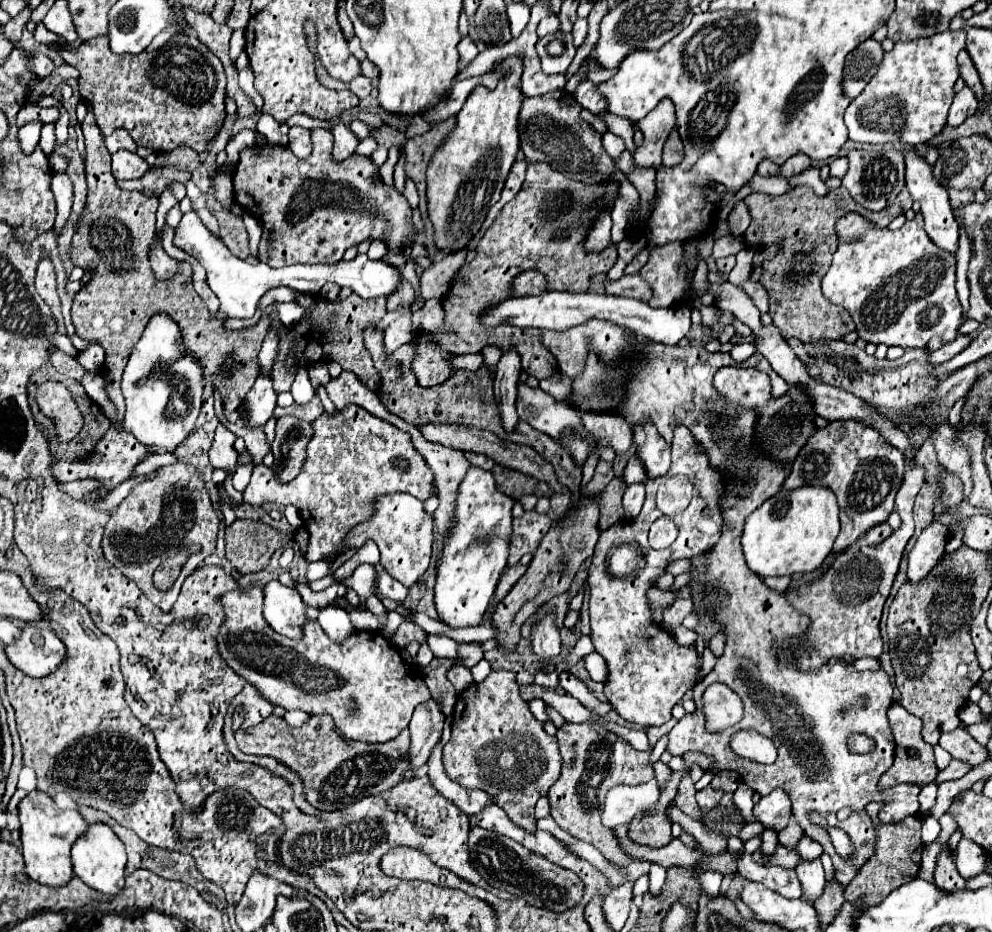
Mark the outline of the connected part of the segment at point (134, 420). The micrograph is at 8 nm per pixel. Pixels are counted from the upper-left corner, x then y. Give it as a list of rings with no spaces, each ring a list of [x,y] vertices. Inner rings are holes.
[[[166,314],[155,316],[137,346],[131,350],[123,372],[123,396],[127,412],[123,428],[131,432],[151,454],[175,452],[189,436],[201,412],[201,366],[181,350],[181,331]]]

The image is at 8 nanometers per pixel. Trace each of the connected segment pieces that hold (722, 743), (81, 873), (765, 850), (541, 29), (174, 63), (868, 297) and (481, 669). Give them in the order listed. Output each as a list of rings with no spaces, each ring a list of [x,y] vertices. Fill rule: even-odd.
[[[587,320],[581,326],[575,326],[567,332],[549,332],[549,330],[541,330],[543,332],[543,344],[549,348],[549,352],[557,358],[559,370],[567,376],[577,376],[581,372],[581,368],[585,366],[585,358],[587,358],[587,350],[589,346],[595,346],[599,356],[607,362],[615,362],[615,360],[623,360],[627,358],[631,352],[635,352],[637,346],[641,346],[641,352],[635,352],[633,358],[633,378],[629,382],[627,388],[627,398],[625,404],[621,404],[623,416],[627,418],[627,422],[631,426],[635,424],[645,424],[651,422],[655,424],[655,428],[659,430],[659,434],[663,436],[663,440],[667,444],[671,444],[673,440],[673,430],[677,426],[687,426],[693,434],[693,440],[697,440],[697,444],[703,446],[711,468],[719,470],[723,480],[725,480],[725,488],[721,494],[721,516],[723,516],[723,528],[721,528],[721,538],[719,542],[705,554],[707,558],[707,570],[703,574],[701,580],[701,590],[727,590],[725,598],[719,602],[735,602],[731,604],[727,610],[721,612],[719,622],[723,626],[725,632],[725,650],[723,656],[717,660],[715,668],[693,686],[693,700],[697,704],[697,710],[693,714],[687,714],[685,718],[681,718],[677,722],[677,726],[669,732],[669,744],[667,744],[667,752],[673,756],[681,756],[687,750],[697,750],[703,752],[707,756],[713,756],[717,766],[711,768],[713,772],[719,770],[733,770],[741,776],[741,780],[753,788],[755,792],[759,792],[761,796],[767,796],[769,792],[781,788],[789,794],[791,802],[793,802],[793,816],[799,822],[799,826],[803,828],[803,834],[809,836],[811,840],[819,842],[825,850],[825,854],[831,856],[833,866],[835,866],[835,880],[837,884],[841,884],[843,888],[857,876],[857,872],[861,870],[861,866],[875,854],[875,844],[877,844],[877,828],[873,824],[873,820],[869,818],[869,814],[865,812],[865,806],[873,800],[883,800],[887,802],[883,806],[883,810],[879,812],[879,822],[881,824],[897,824],[903,822],[907,816],[915,816],[919,812],[919,800],[917,794],[920,792],[919,786],[913,784],[900,784],[897,788],[887,788],[887,790],[879,790],[877,782],[879,778],[885,774],[885,770],[891,768],[893,764],[893,734],[889,728],[889,720],[887,720],[887,710],[893,704],[893,686],[885,674],[885,670],[877,670],[877,672],[859,672],[855,666],[845,666],[845,664],[823,664],[819,670],[813,672],[803,672],[797,664],[793,662],[783,662],[781,660],[781,652],[791,650],[795,652],[801,646],[801,640],[805,636],[805,632],[809,630],[809,618],[805,614],[801,614],[799,610],[795,610],[785,594],[777,594],[773,590],[769,590],[763,580],[759,576],[753,576],[749,572],[749,568],[745,568],[745,558],[741,556],[741,532],[743,532],[743,522],[747,518],[747,514],[751,514],[755,508],[759,508],[765,500],[769,500],[771,496],[775,496],[781,486],[783,480],[789,476],[791,464],[785,462],[777,462],[769,456],[765,456],[765,452],[755,448],[755,420],[757,420],[757,412],[753,408],[743,408],[743,406],[733,406],[727,400],[723,400],[715,386],[713,386],[713,374],[721,368],[721,366],[735,366],[735,362],[731,360],[731,356],[727,352],[721,354],[711,354],[705,350],[705,346],[665,346],[665,344],[655,344],[651,340],[645,338],[637,338],[633,334],[627,334],[623,328],[619,328],[617,324],[609,324],[607,320]],[[713,682],[721,682],[727,684],[741,700],[745,706],[745,714],[743,720],[739,724],[735,724],[733,728],[727,728],[723,732],[707,732],[705,730],[705,714],[703,714],[703,692],[709,684]],[[741,728],[751,728],[757,730],[759,734],[771,738],[777,746],[777,760],[771,766],[765,764],[757,764],[751,762],[747,758],[737,756],[731,748],[729,748],[729,738],[735,730]],[[852,733],[863,733],[869,738],[875,740],[875,748],[871,750],[871,754],[851,754],[847,743],[848,737]],[[843,806],[851,808],[851,816],[845,822],[839,822],[835,812]],[[809,810],[817,810],[823,818],[827,818],[829,826],[841,828],[849,834],[851,842],[857,848],[857,854],[851,858],[851,862],[845,862],[843,858],[837,856],[829,832],[813,826],[807,820],[807,812]]]
[[[107,824],[89,826],[87,834],[81,836],[77,844],[73,844],[71,858],[73,858],[75,876],[81,878],[89,888],[109,894],[109,896],[117,896],[121,888],[125,886],[125,862],[127,862],[125,846],[121,844],[121,840],[113,834],[113,830]]]
[[[763,832],[761,836],[761,846],[759,846],[763,858],[769,858],[777,850],[777,834],[775,832]]]
[[[549,16],[549,18],[541,20],[539,26],[537,26],[537,36],[539,38],[543,38],[547,34],[555,34],[555,32],[559,32],[559,18],[557,16]]]
[[[193,34],[173,36],[167,42],[167,48],[141,52],[137,56],[113,56],[113,52],[109,52],[105,36],[97,40],[87,40],[77,50],[60,49],[57,46],[49,48],[61,54],[67,64],[75,66],[81,72],[79,92],[85,100],[91,102],[97,126],[105,136],[117,128],[125,128],[137,142],[137,146],[147,146],[153,148],[155,152],[169,152],[181,144],[201,152],[223,126],[227,84],[225,70],[221,60],[213,52],[209,52],[207,46],[201,44]]]
[[[849,213],[837,220],[836,232],[839,248],[821,288],[827,300],[851,314],[859,338],[871,344],[925,348],[933,336],[943,336],[945,342],[959,336],[961,306],[955,292],[955,260],[929,244],[921,214],[891,232]]]
[[[481,660],[479,664],[475,664],[475,666],[471,668],[471,676],[473,676],[473,680],[475,680],[475,682],[485,680],[489,672],[491,672],[491,666],[489,666],[489,662],[487,662],[487,660]]]

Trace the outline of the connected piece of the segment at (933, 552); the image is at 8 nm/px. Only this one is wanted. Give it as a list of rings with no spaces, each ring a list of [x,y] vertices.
[[[935,520],[923,530],[923,534],[917,538],[917,544],[909,554],[907,580],[911,584],[919,584],[933,570],[933,566],[945,554],[945,542],[947,542],[947,528],[941,522]]]

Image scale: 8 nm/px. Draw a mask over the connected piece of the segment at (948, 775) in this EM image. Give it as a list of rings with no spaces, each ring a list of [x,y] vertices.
[[[951,760],[949,766],[943,772],[939,772],[937,780],[957,780],[957,778],[963,778],[969,770],[971,770],[969,764],[961,762],[961,760]]]

